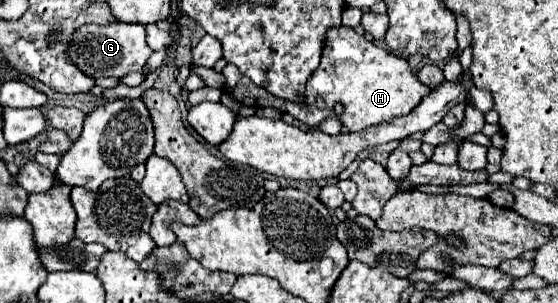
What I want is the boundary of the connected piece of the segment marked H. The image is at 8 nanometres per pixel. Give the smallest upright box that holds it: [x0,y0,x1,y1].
[223,26,429,132]

